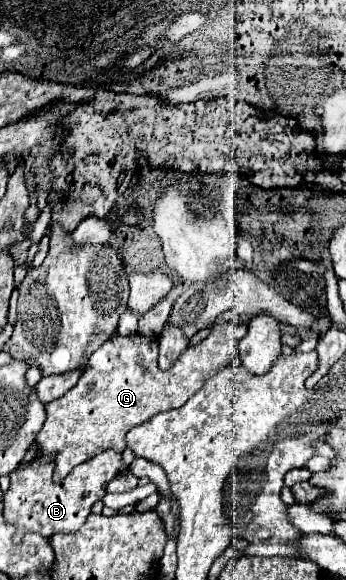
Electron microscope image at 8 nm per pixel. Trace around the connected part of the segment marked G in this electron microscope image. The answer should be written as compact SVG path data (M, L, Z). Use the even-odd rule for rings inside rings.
M214 323L210 335L198 345L190 345L168 371L158 369L156 337L144 337L140 333L128 337L118 335L96 349L88 359L90 369L82 373L78 383L66 395L46 405L46 423L34 439L38 455L54 459L54 481L62 481L72 467L106 449L122 453L126 449L124 435L132 427L150 421L160 411L182 407L206 379L226 365L240 361L238 345L246 331L246 323Z

